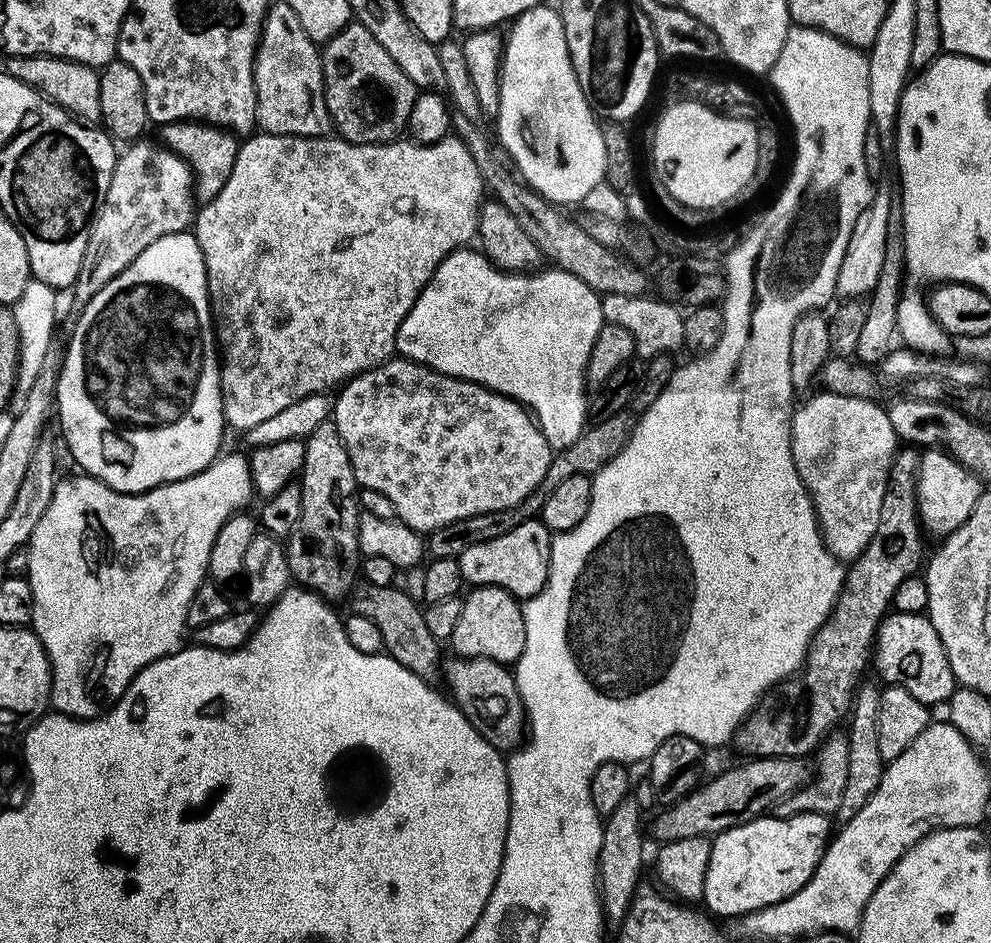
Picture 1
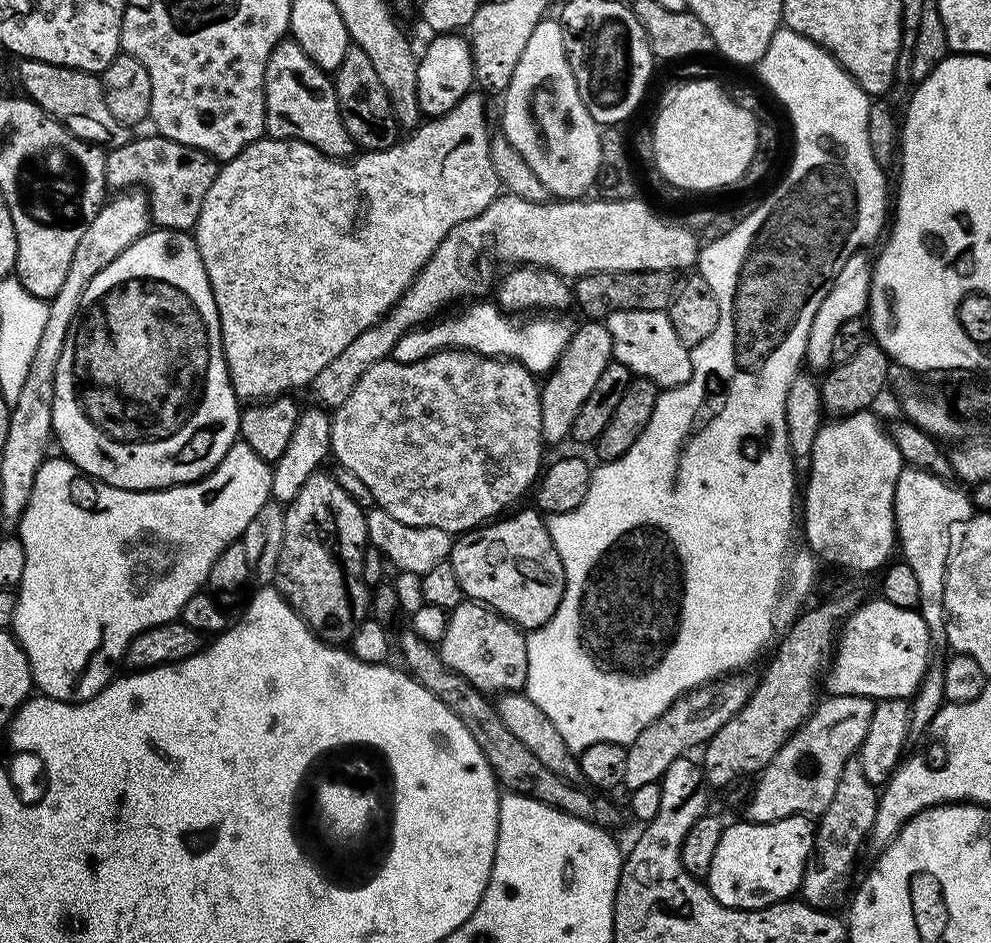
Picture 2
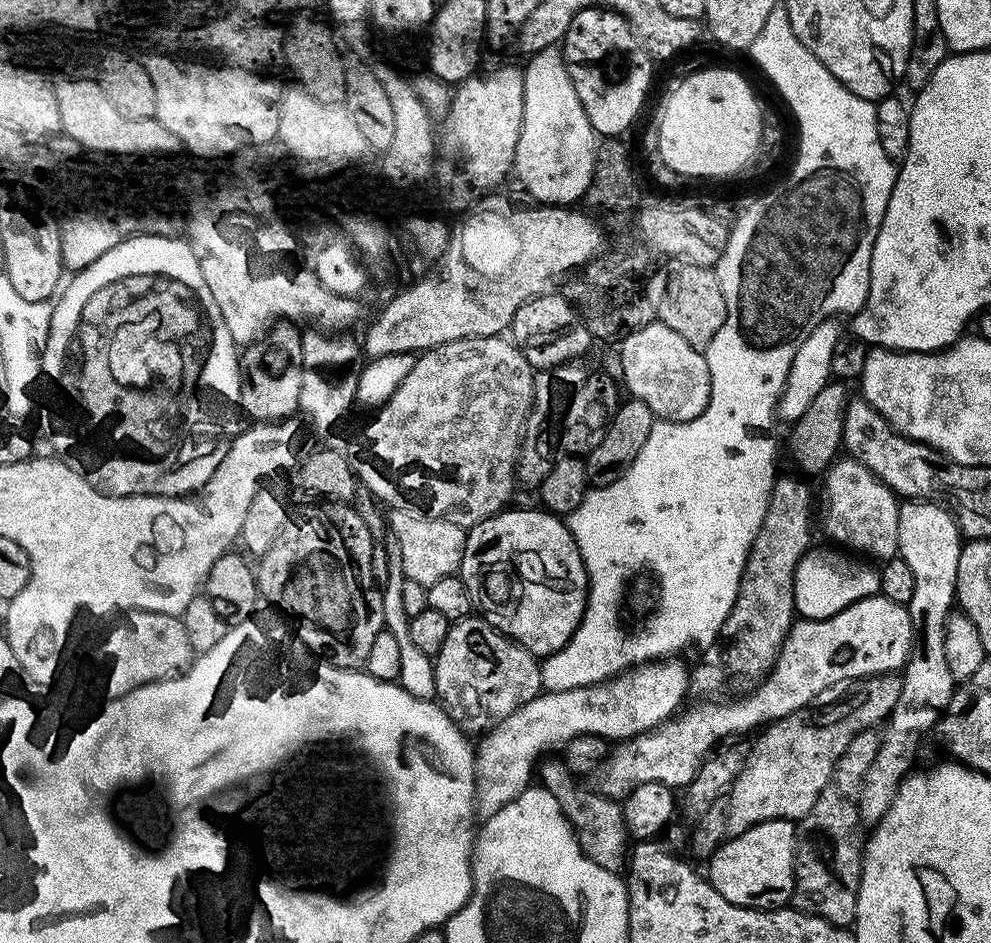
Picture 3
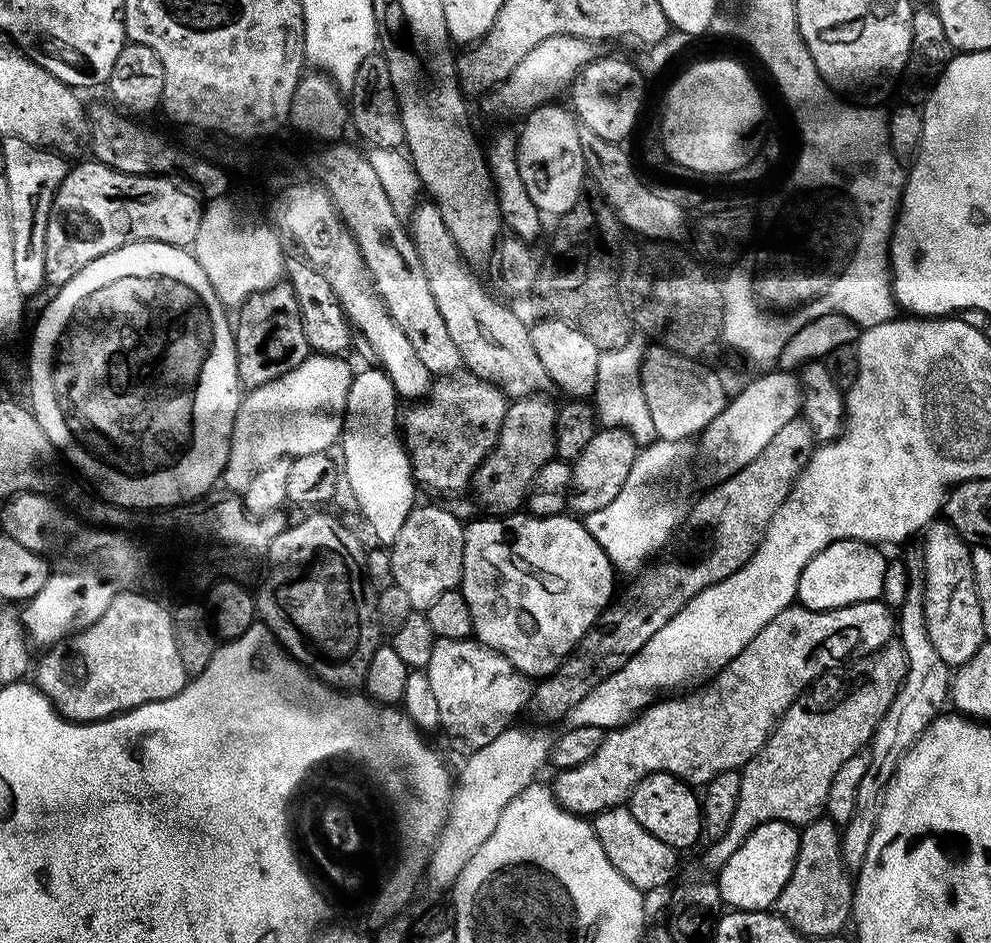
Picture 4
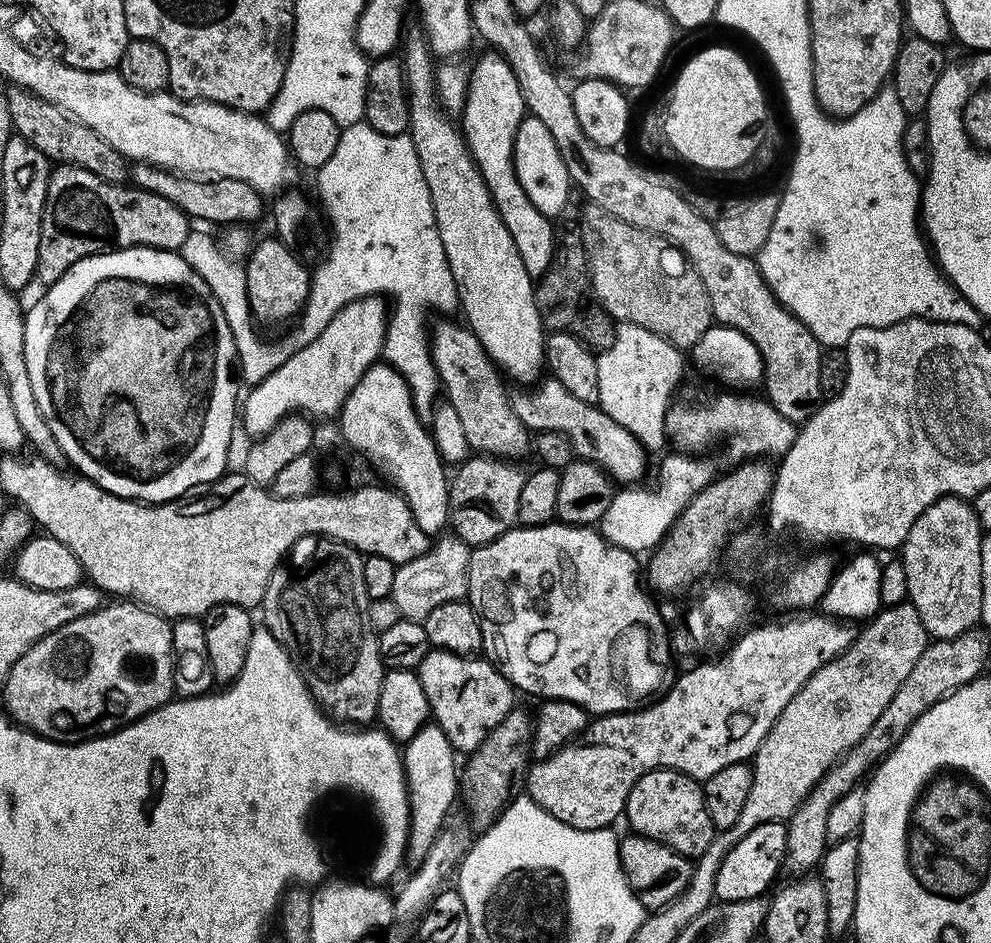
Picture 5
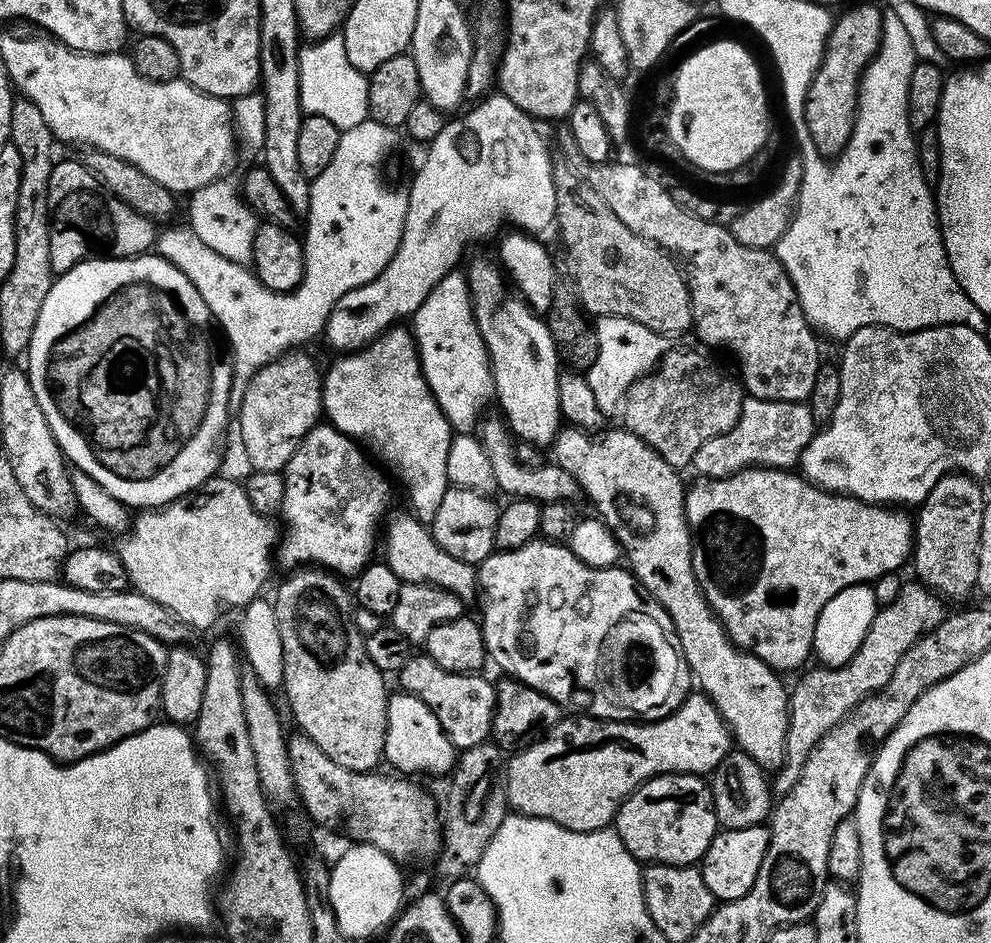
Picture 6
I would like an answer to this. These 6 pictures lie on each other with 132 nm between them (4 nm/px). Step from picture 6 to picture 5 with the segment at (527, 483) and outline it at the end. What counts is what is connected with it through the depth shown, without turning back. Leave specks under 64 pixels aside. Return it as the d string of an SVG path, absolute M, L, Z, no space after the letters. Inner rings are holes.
M444 318L441 324L431 325L430 347L432 350L432 361L436 367L436 375L440 377L442 392L447 403L452 404L459 421L463 425L463 433L466 434L466 442L473 453L497 458L516 458L512 456L529 455L530 432L524 423L514 414L509 389L504 389L505 381L498 371L487 350L481 346L480 339L463 323L451 324L451 319Z

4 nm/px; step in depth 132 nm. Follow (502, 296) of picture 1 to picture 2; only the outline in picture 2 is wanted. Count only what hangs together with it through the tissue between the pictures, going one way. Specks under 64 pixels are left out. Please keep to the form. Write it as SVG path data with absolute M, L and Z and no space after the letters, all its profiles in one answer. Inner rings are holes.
M484 302L469 303L472 305L457 316L445 315L439 322L429 322L406 332L392 347L391 359L403 364L413 364L430 354L442 352L445 348L460 348L463 352L477 352L483 356L516 360L523 368L528 368L534 374L547 374L552 371L552 367L558 362L562 350L572 337L573 329L568 328L566 321L555 320L557 317L552 314L544 314L539 318L525 319L528 320L525 324L519 324L516 321L519 319L513 318L495 303L480 303Z

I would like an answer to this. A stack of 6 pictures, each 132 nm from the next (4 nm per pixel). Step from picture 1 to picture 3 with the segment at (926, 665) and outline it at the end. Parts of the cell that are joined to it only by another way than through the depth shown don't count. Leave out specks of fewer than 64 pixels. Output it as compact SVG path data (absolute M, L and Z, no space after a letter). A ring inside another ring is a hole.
M879 594L862 598L846 606L846 610L825 620L797 619L782 642L776 665L753 692L739 698L728 698L723 702L700 702L697 708L690 709L678 720L669 718L659 728L643 732L641 736L633 736L631 740L619 741L611 749L602 769L604 781L598 784L599 791L614 801L623 802L634 790L638 790L638 786L646 782L662 782L671 786L673 790L687 789L704 765L704 761L713 755L714 750L721 747L720 740L728 740L731 736L744 736L755 728L760 730L769 724L775 724L777 720L794 714L799 708L809 707L815 701L812 700L815 696L822 695L827 688L832 688L843 680L859 682L870 676L899 673L908 663L911 649L912 623L907 607L898 602L890 602Z

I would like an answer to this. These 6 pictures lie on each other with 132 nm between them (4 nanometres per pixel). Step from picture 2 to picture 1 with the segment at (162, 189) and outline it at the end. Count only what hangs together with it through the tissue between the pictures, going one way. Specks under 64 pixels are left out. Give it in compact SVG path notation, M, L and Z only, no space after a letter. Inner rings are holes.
M179 120L173 124L159 125L159 139L165 148L178 154L192 167L194 196L201 205L206 205L230 182L230 170L234 170L234 158L238 158L241 141L235 132L219 128L217 124L205 124L203 120Z

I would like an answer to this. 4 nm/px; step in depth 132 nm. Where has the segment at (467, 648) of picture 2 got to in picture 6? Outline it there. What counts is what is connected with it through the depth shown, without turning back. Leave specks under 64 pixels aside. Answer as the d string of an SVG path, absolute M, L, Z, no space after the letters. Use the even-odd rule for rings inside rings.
M414 654L398 674L398 688L414 698L422 698L422 702L434 710L434 718L438 718L438 726L442 726L446 738L450 738L457 750L463 750L485 743L492 735L496 684L486 677L484 674L450 674L450 670L442 670L434 658Z

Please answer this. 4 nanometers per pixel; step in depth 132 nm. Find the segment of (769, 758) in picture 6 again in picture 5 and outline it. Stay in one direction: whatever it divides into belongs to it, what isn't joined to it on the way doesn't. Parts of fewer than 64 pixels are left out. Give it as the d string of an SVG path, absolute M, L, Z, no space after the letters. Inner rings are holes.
M544 378L535 386L525 387L511 393L512 409L514 414L524 423L525 428L533 433L557 432L562 434L570 442L573 457L588 460L596 464L604 472L612 477L613 481L620 486L632 486L644 476L648 468L649 453L630 434L624 426L618 426L610 414L606 414L595 404L587 404L574 398L562 382L551 378Z

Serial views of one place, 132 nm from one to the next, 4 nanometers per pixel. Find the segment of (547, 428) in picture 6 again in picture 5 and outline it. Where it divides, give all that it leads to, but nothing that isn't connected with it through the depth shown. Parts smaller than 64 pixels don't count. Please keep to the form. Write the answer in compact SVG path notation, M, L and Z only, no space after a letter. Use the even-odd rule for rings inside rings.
M419 31L410 32L402 44L404 81L408 83L408 126L414 146L417 148L426 185L430 190L430 198L433 200L436 226L446 250L450 274L454 274L459 311L461 313L464 311L463 319L466 321L466 327L480 339L481 346L487 350L493 364L509 381L517 380L520 383L517 385L520 386L535 385L542 376L540 368L542 372L546 364L544 355L546 329L536 305L534 277L528 273L526 266L522 266L518 246L514 246L514 238L510 238L510 230L506 230L506 222L502 222L490 198L490 190L486 190L486 182L482 182L482 174L476 163L472 161L463 131L441 112L436 102L434 57L427 39Z

